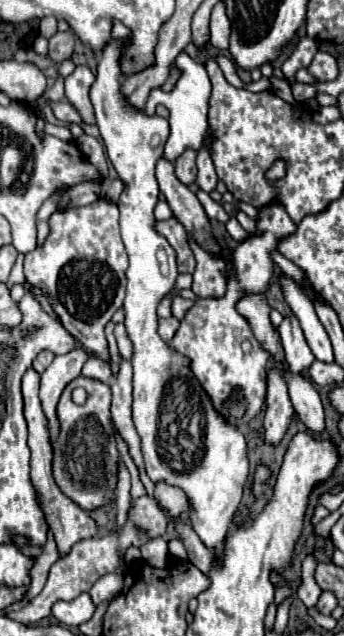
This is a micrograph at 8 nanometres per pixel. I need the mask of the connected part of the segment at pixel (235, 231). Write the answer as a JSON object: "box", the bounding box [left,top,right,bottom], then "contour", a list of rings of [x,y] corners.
{"box":[226,217,248,243],"contour":[[[230,217],[230,221],[226,223],[226,231],[228,231],[228,235],[230,235],[234,241],[238,241],[238,243],[246,241],[246,237],[248,237],[248,233],[240,227],[240,223],[238,223],[236,217]]]}

